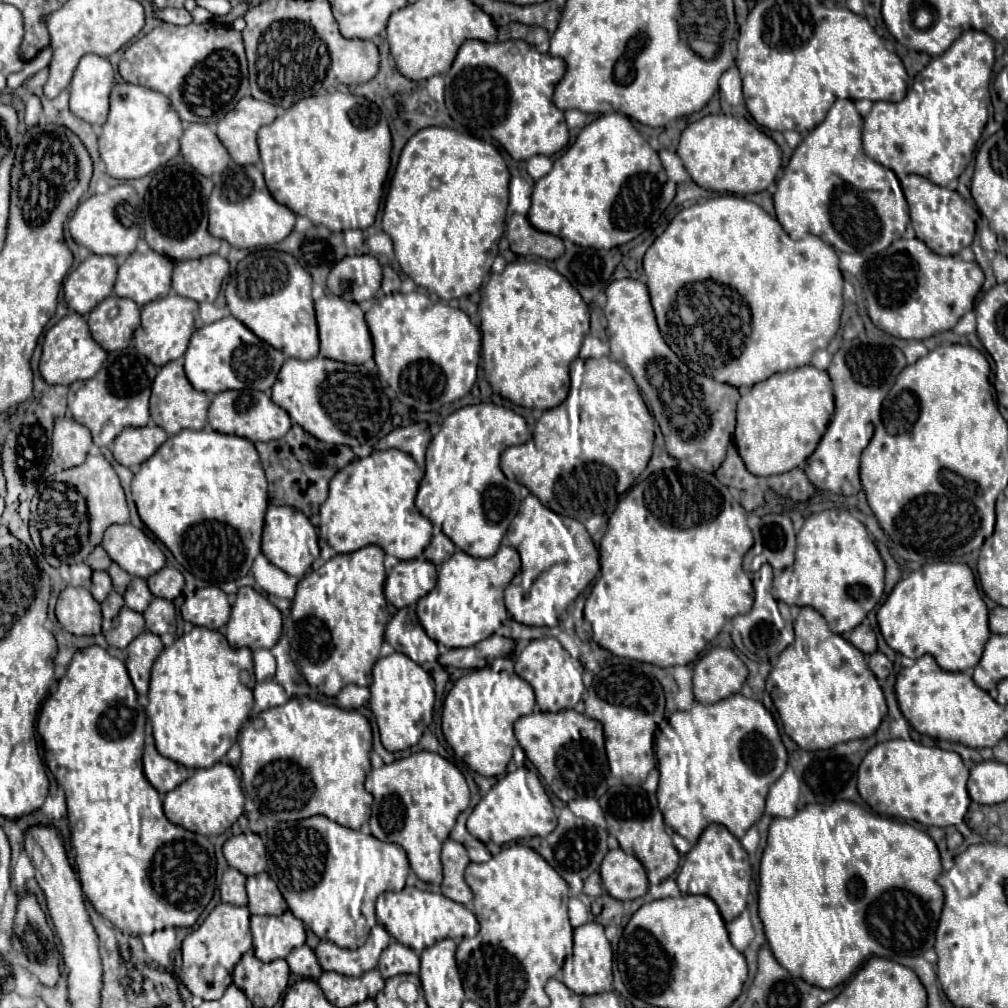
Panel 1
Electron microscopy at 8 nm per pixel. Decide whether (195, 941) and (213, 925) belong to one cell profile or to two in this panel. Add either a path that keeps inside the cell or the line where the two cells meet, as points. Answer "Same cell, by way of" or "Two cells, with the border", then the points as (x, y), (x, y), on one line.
Same cell, by way of (195, 940)

